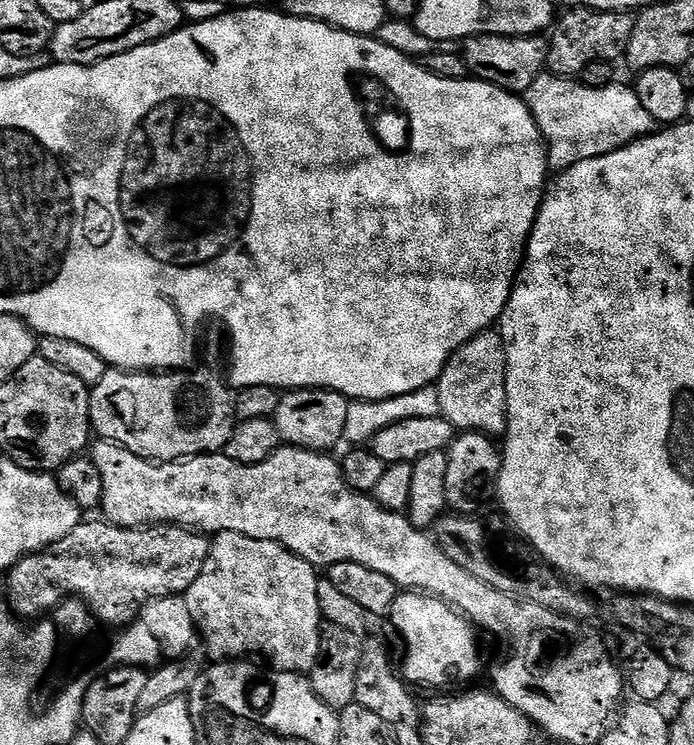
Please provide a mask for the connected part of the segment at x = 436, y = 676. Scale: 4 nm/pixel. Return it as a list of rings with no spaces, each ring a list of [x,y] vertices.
[[[401,591],[392,607],[391,620],[397,634],[404,639],[402,676],[409,685],[429,684],[432,688],[440,688],[443,684],[464,684],[479,674],[477,633],[469,621],[444,601],[423,592]]]

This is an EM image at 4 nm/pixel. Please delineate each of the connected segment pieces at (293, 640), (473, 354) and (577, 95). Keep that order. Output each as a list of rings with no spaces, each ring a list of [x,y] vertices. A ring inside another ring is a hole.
[[[233,532],[215,533],[210,546],[210,554],[206,558],[206,566],[202,566],[202,574],[198,574],[194,586],[190,586],[190,590],[183,595],[186,606],[190,606],[190,618],[194,618],[194,626],[199,639],[202,644],[204,640],[204,648],[212,655],[211,659],[219,662],[237,658],[259,658],[261,661],[269,660],[269,662],[264,662],[271,665],[277,672],[299,672],[301,674],[311,672],[314,666],[314,658],[318,658],[318,642],[320,641],[322,627],[322,617],[318,606],[318,582],[321,577],[316,572],[317,569],[313,564],[306,562],[301,556],[295,556],[293,552],[286,550],[278,542],[255,540],[254,538],[246,538],[246,534],[234,534]]]
[[[489,330],[470,338],[450,359],[435,383],[440,415],[458,430],[483,432],[493,438],[503,437],[508,428],[506,414],[506,350],[499,331]]]
[[[542,74],[528,88],[526,103],[538,130],[544,135],[548,150],[548,167],[557,173],[566,171],[586,158],[598,158],[650,136],[657,131],[654,118],[638,102],[635,87],[621,82],[605,88],[591,88],[572,78]]]

